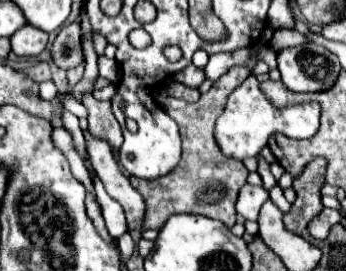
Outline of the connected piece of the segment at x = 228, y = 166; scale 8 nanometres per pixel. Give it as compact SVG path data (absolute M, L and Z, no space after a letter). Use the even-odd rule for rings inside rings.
M233 66L229 72L225 72L219 80L213 82L211 90L207 94L201 94L201 98L193 104L177 98L169 98L163 102L163 110L177 122L181 140L183 140L183 154L181 162L165 176L155 180L141 180L141 178L129 178L131 186L143 196L145 200L145 218L143 218L143 230L159 230L171 214L201 214L207 218L221 220L227 228L233 228L235 224L235 202L241 186L247 182L249 170L243 166L243 162L225 158L215 144L213 138L213 126L217 116L221 114L227 96L251 74L247 66Z

